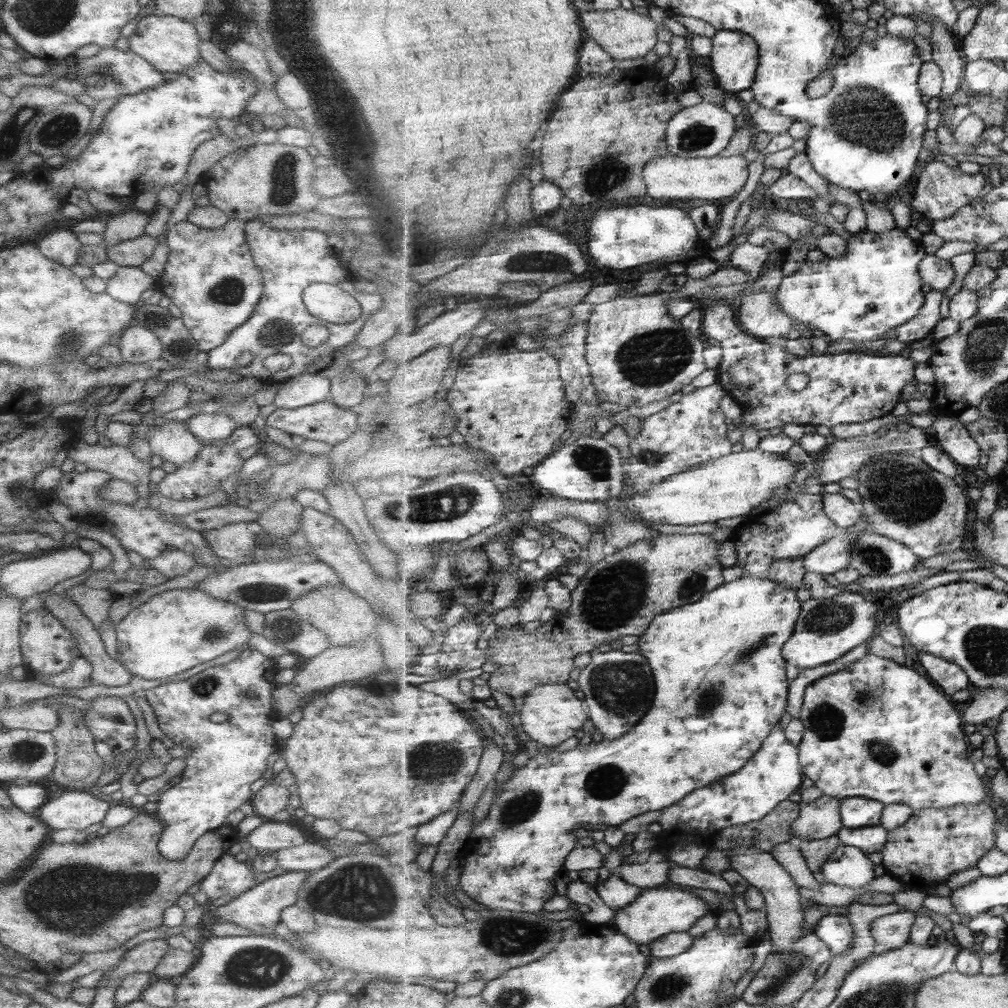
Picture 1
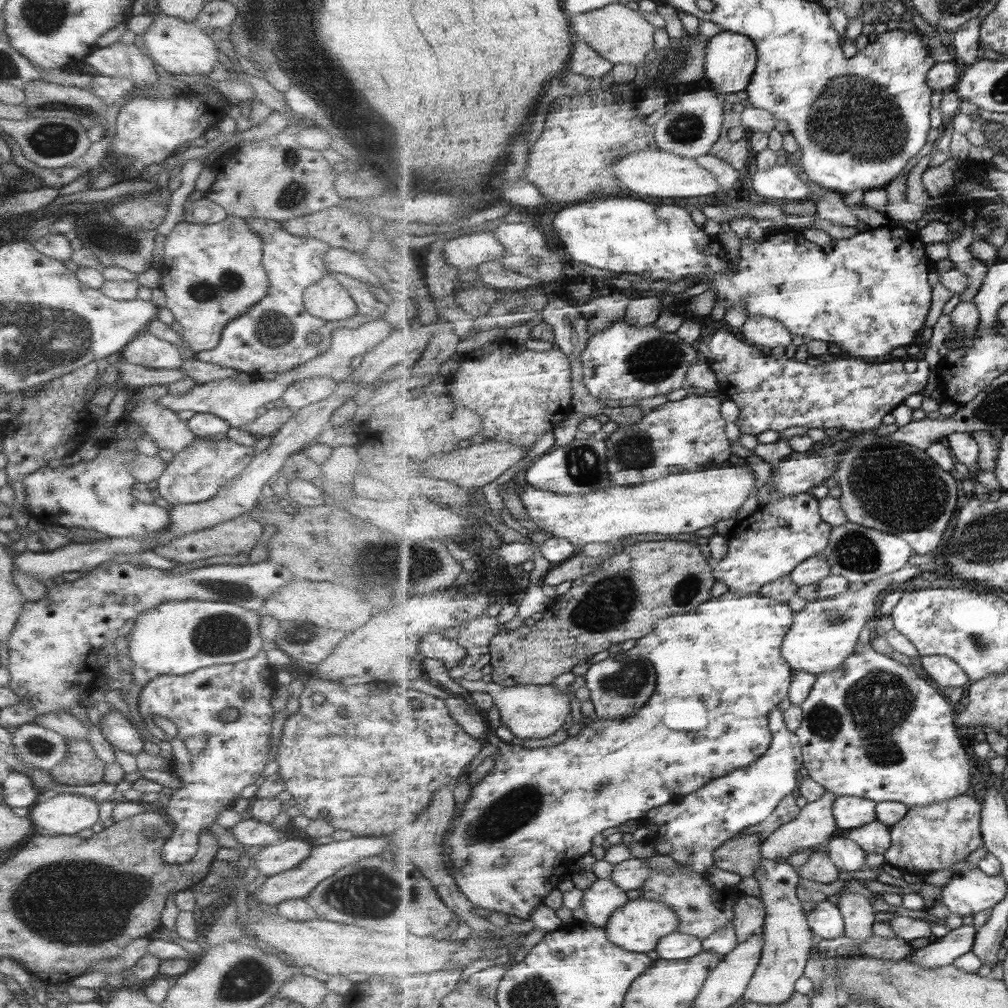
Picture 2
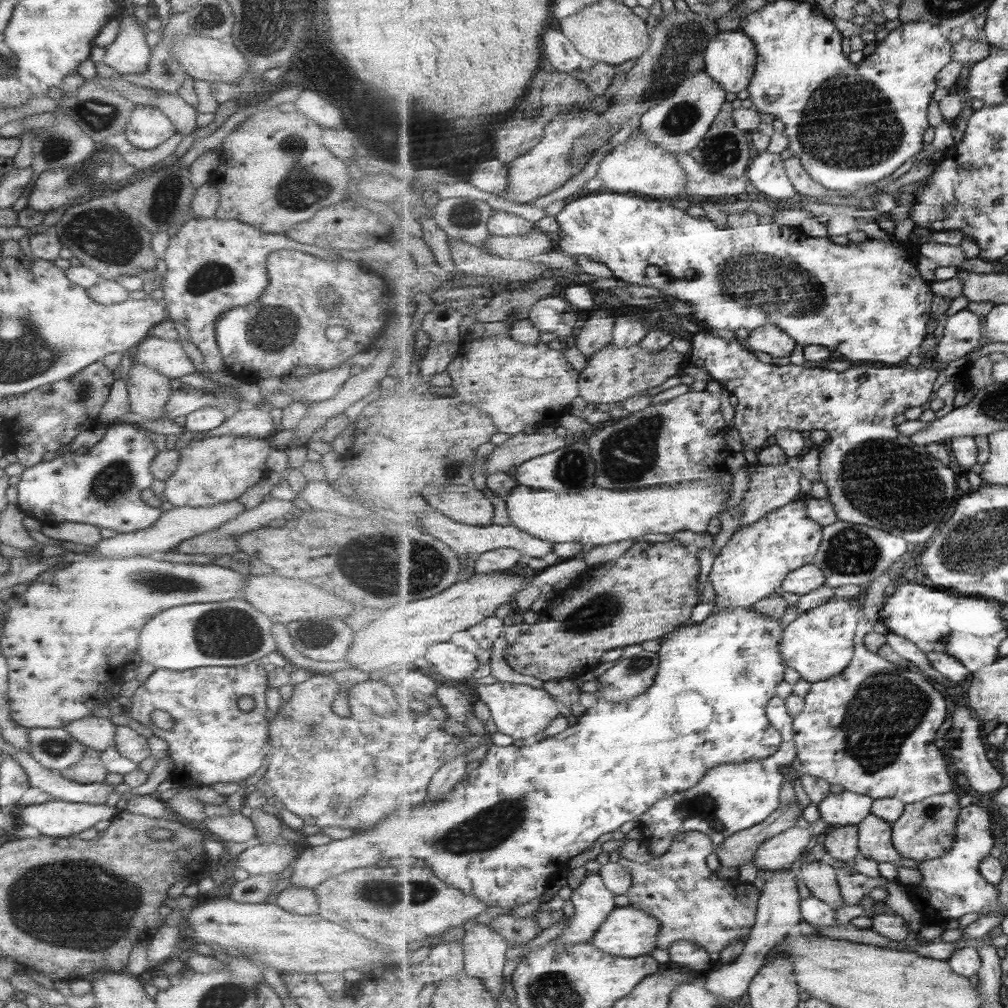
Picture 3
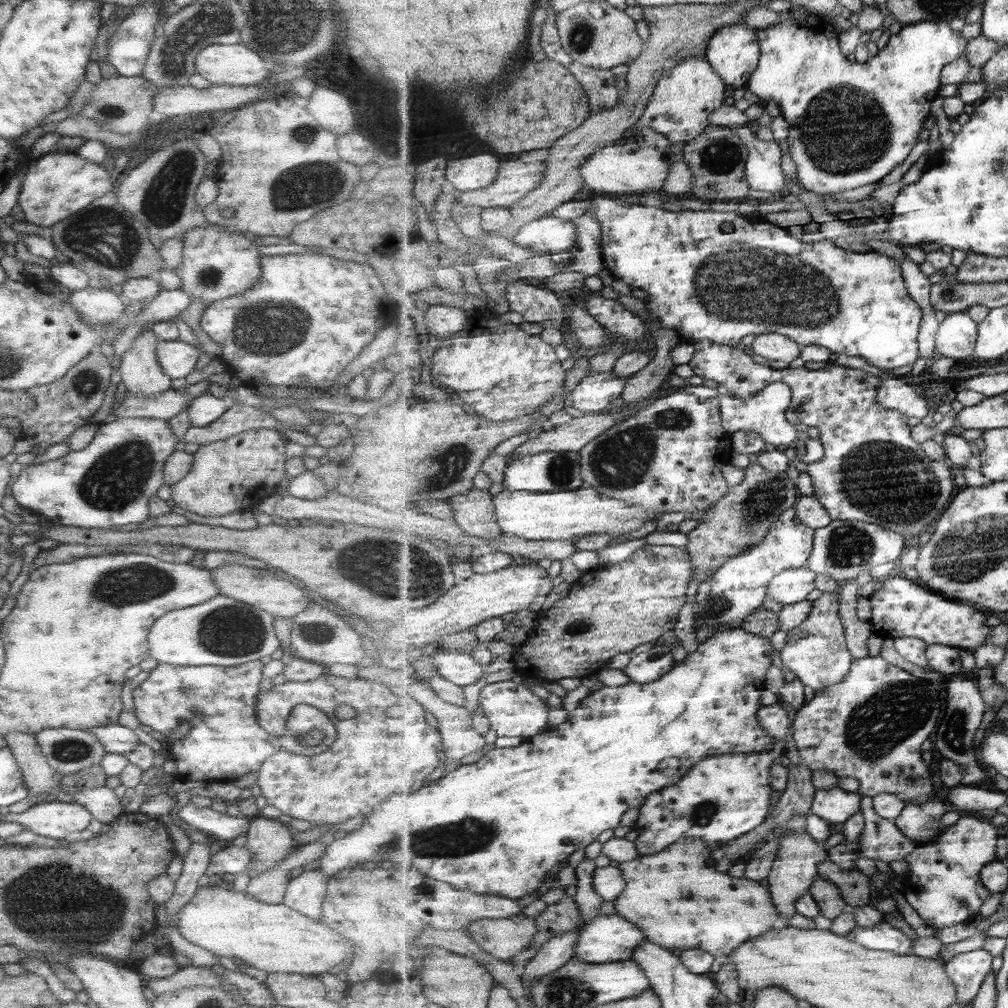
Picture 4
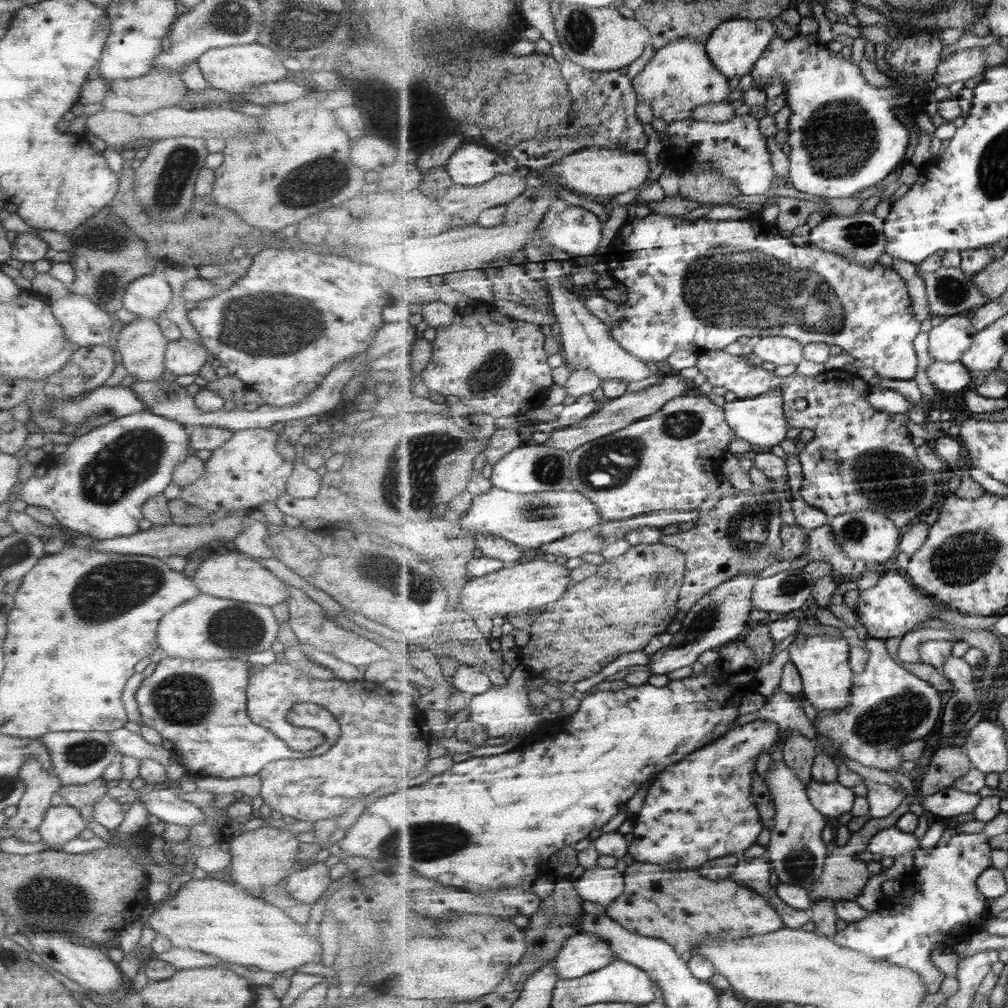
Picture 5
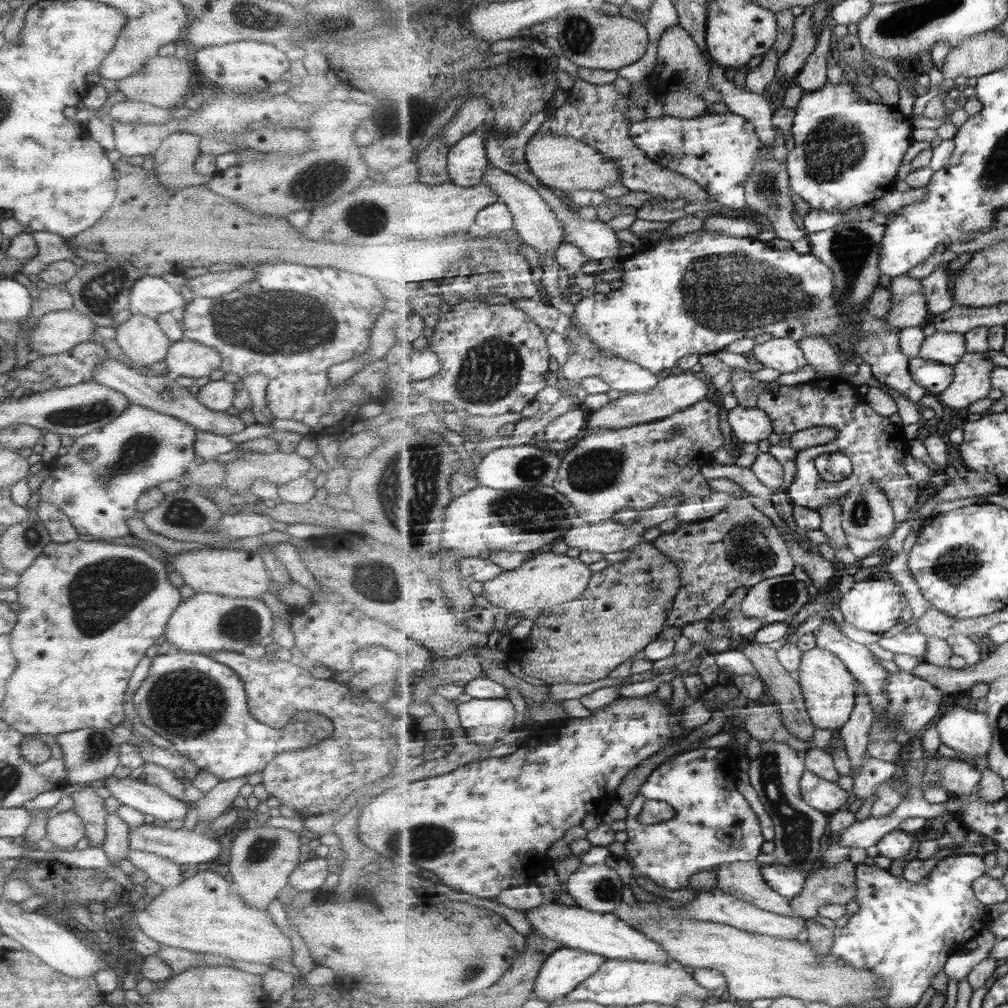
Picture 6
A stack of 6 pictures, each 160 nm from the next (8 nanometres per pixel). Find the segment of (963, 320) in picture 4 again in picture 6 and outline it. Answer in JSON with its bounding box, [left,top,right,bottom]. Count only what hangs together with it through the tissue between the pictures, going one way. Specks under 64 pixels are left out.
[919,331,967,366]

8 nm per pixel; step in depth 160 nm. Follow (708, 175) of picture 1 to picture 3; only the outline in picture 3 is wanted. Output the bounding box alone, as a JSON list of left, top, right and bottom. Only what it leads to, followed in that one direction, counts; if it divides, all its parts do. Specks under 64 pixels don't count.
[597,129,688,200]

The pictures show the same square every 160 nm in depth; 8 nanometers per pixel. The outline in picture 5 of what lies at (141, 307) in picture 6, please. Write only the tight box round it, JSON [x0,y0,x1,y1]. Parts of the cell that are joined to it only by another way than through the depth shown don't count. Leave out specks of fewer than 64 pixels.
[122,273,171,322]

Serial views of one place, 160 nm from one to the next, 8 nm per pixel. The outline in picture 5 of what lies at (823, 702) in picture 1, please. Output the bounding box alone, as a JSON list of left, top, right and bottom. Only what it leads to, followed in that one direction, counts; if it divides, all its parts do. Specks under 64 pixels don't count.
[814,637,943,774]

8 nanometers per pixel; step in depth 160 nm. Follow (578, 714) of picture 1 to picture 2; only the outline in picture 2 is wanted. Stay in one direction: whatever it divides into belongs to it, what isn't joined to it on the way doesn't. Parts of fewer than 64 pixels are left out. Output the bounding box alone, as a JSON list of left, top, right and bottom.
[453,675,585,738]

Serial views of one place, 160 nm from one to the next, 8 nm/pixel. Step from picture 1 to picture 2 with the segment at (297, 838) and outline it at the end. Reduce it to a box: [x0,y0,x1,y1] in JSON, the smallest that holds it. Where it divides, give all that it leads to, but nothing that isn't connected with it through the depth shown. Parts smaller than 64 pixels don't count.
[229,820,286,846]

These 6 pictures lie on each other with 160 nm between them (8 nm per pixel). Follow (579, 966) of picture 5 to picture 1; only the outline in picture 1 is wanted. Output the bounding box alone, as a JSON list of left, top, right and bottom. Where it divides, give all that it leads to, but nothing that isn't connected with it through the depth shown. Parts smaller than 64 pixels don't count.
[613,886,708,946]

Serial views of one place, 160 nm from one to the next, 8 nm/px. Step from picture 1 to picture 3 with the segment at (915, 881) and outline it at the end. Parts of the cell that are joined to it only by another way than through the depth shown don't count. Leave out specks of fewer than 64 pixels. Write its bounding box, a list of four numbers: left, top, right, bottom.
[893,792,961,860]

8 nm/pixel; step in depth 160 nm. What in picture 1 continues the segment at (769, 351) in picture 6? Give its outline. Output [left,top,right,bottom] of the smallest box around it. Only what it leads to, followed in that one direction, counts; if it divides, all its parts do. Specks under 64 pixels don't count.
[737,288,795,341]

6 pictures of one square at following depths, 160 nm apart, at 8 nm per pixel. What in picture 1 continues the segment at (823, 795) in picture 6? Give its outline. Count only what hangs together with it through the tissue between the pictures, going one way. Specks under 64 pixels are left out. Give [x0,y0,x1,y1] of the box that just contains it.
[841,797,886,828]

